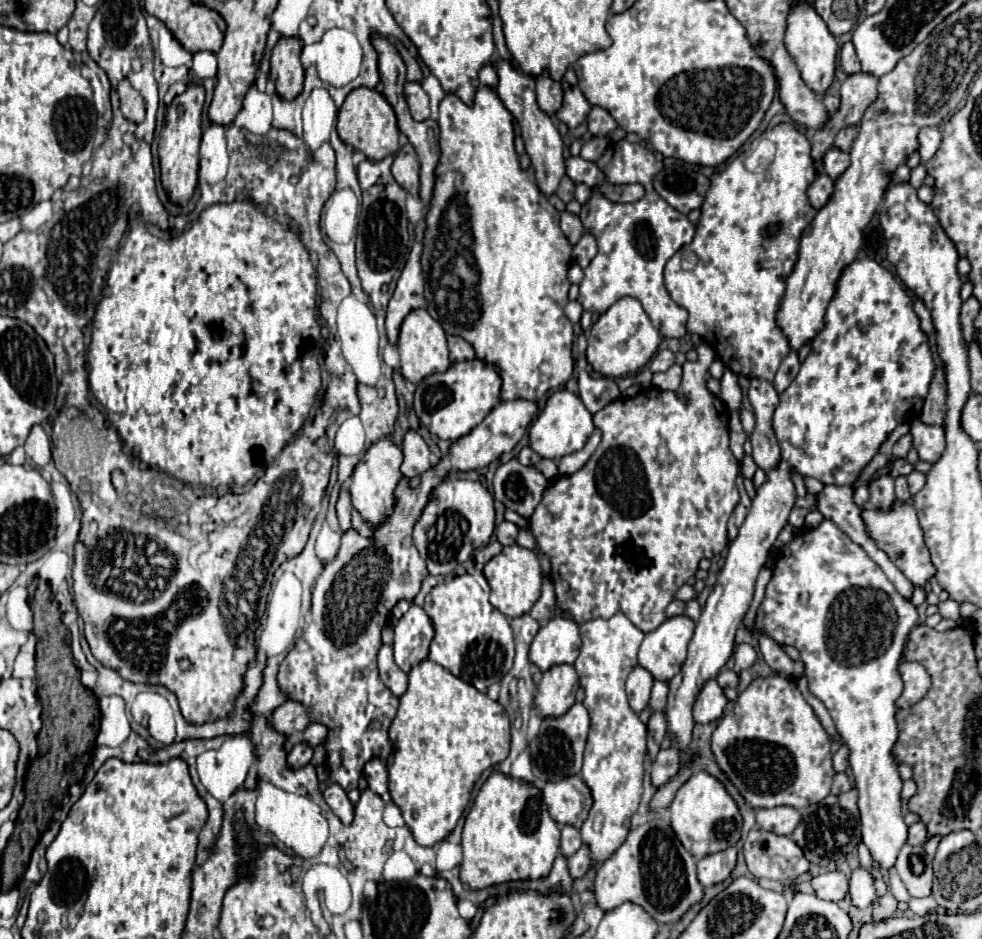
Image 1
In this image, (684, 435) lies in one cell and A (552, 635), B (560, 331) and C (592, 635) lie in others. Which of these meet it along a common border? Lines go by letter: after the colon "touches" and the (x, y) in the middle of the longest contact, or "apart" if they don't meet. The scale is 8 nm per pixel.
A: touches (572, 618)
B: apart
C: touches (613, 615)

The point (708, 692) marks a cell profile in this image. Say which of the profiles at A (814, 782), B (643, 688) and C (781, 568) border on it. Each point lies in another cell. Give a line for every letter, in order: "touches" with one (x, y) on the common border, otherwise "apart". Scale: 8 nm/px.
A: touches (724, 711)
B: apart
C: apart

